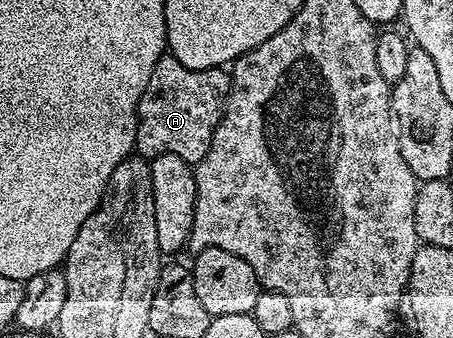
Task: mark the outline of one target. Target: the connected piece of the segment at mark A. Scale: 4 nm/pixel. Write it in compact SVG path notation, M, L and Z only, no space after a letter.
M171 53L160 56L150 73L150 81L146 81L146 89L138 101L136 110L136 145L135 150L141 156L152 157L174 153L174 157L182 157L182 161L190 164L201 163L210 149L210 141L214 137L214 129L224 116L224 105L228 101L230 75L224 67L211 67L195 71L186 69Z

